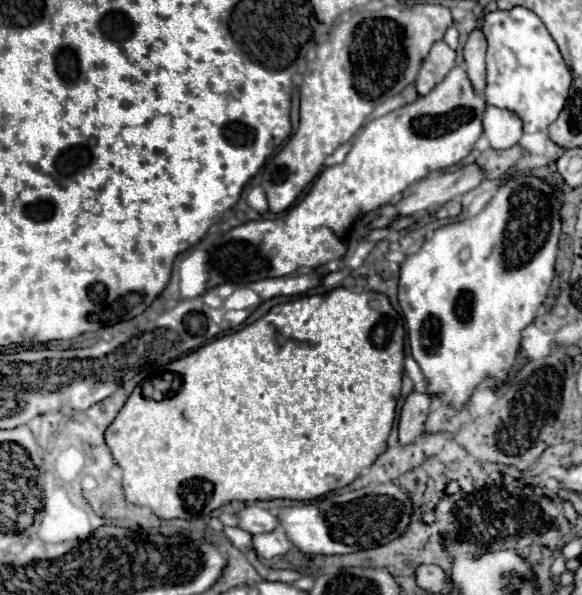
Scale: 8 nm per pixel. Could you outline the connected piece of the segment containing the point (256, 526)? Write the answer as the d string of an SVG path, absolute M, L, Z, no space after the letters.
M244 506L238 514L238 528L256 534L256 532L270 532L272 528L278 526L278 520L274 514L260 506Z

